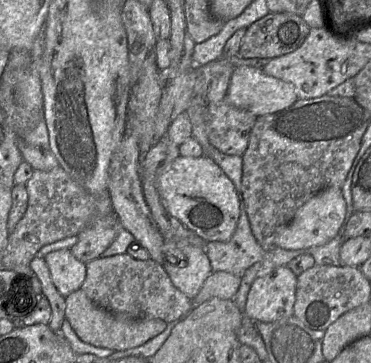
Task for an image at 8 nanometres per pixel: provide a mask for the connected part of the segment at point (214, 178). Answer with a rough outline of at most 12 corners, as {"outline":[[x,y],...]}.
{"outline":[[179,155],[156,186],[206,242],[232,237],[233,182],[210,157]]}

